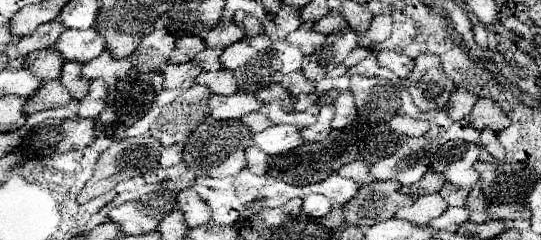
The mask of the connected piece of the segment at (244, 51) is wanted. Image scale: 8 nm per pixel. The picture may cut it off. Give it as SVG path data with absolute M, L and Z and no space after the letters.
M258 34L254 38L244 38L222 52L222 66L232 70L240 90L254 94L260 86L266 86L264 80L268 82L268 46L268 36Z

